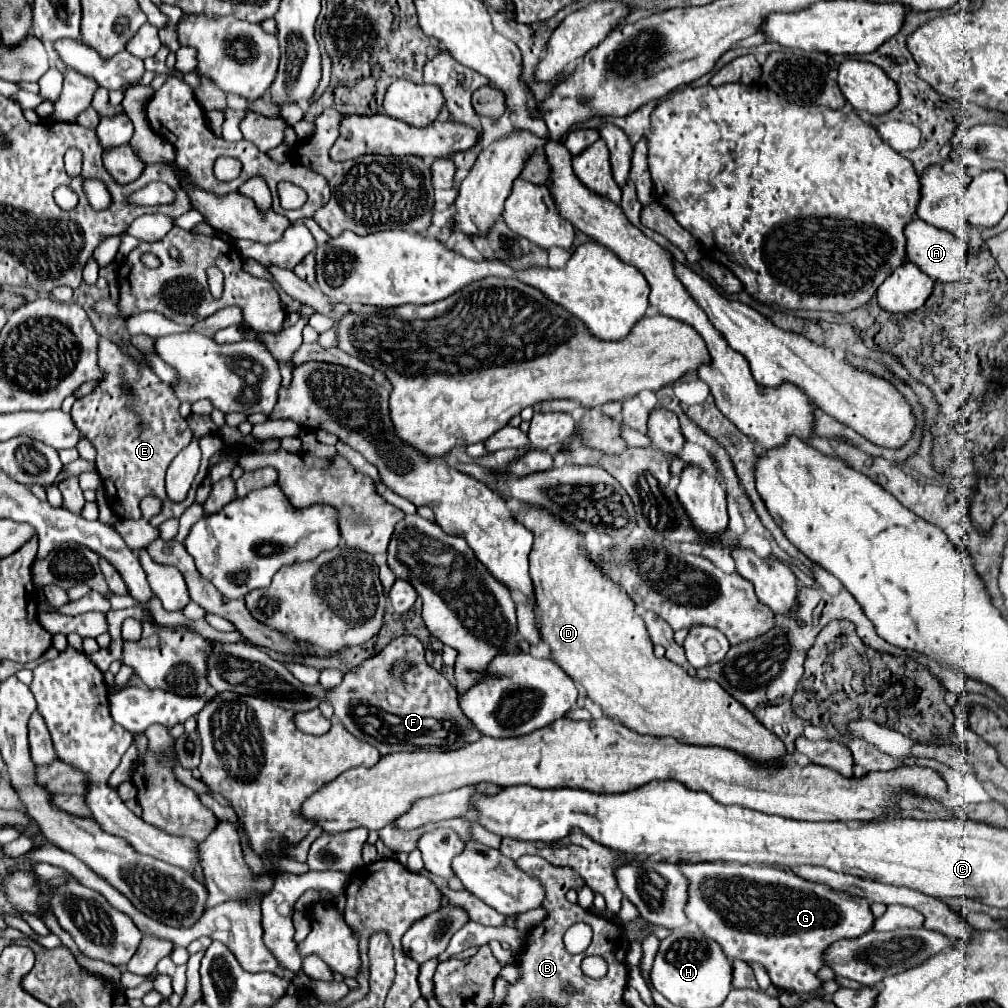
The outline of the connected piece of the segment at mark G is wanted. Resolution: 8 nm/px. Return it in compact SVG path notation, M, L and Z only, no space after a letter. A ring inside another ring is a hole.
M680 861L676 865L684 873L684 877L688 879L688 903L686 903L686 917L688 917L688 921L696 923L704 935L708 935L710 939L714 939L722 947L722 951L724 951L724 955L728 959L742 959L746 963L760 963L766 969L768 977L772 979L772 985L778 987L778 989L782 989L782 991L797 994L808 993L812 997L818 997L822 981L818 979L816 973L824 967L824 951L832 943L836 943L840 939L852 939L852 937L864 935L870 929L870 925L874 923L874 915L870 913L870 905L868 905L866 899L854 897L854 895L844 893L844 891L836 891L836 889L832 889L832 887L828 887L824 883L806 881L806 879L802 879L802 877L798 877L798 875L794 875L790 871L780 871L780 869L770 869L770 867L748 867L748 865L734 865L734 863L706 863L706 861L700 861L700 863Z

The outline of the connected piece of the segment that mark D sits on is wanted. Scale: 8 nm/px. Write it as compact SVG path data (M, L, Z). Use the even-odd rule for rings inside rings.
M530 507L516 517L534 533L530 577L536 591L534 611L540 617L540 635L550 645L556 663L602 707L604 715L618 717L636 733L738 749L750 757L784 757L786 749L780 739L716 681L694 679L680 665L654 655L636 605L592 563L578 531L554 515Z

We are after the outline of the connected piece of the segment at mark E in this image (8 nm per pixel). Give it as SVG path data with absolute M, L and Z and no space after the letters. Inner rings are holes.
M104 337L98 341L98 367L104 373L102 379L90 395L72 405L70 417L78 431L96 447L96 471L102 479L110 507L120 519L140 519L140 501L146 495L156 495L164 501L164 515L152 517L150 525L160 527L166 519L178 519L194 503L196 489L208 475L210 457L228 451L226 441L220 435L206 435L200 439L202 465L196 481L192 483L184 501L170 501L164 489L166 469L172 459L192 441L192 431L188 429L186 419L182 419L178 413L180 401L174 397L174 393L170 393L170 385L162 383L152 369Z

